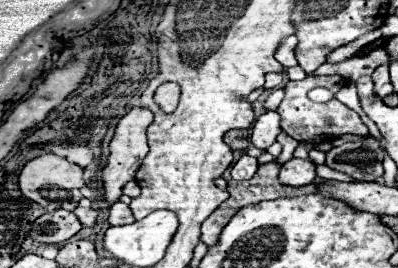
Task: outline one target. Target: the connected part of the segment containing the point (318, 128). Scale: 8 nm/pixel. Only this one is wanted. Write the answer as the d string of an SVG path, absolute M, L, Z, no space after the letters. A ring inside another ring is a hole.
M307 74L303 80L299 82L287 82L285 84L285 96L281 100L281 128L291 134L295 140L299 142L315 142L319 138L335 138L335 136L343 136L343 134L365 134L367 126L361 120L361 116L355 110L349 110L343 102L339 100L327 100L327 102L315 102L309 98L309 90L313 86L319 86L319 76Z

